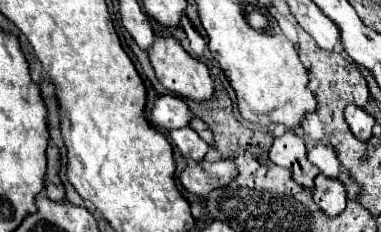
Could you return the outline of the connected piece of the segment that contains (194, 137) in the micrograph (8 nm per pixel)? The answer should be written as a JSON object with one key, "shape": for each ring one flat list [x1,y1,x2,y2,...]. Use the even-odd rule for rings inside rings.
{"shape":[[191,127,173,129,169,135,171,135,173,143,177,145,177,149,183,153,183,157,187,157,187,159,201,161,205,157,205,153,209,151,209,145]]}

